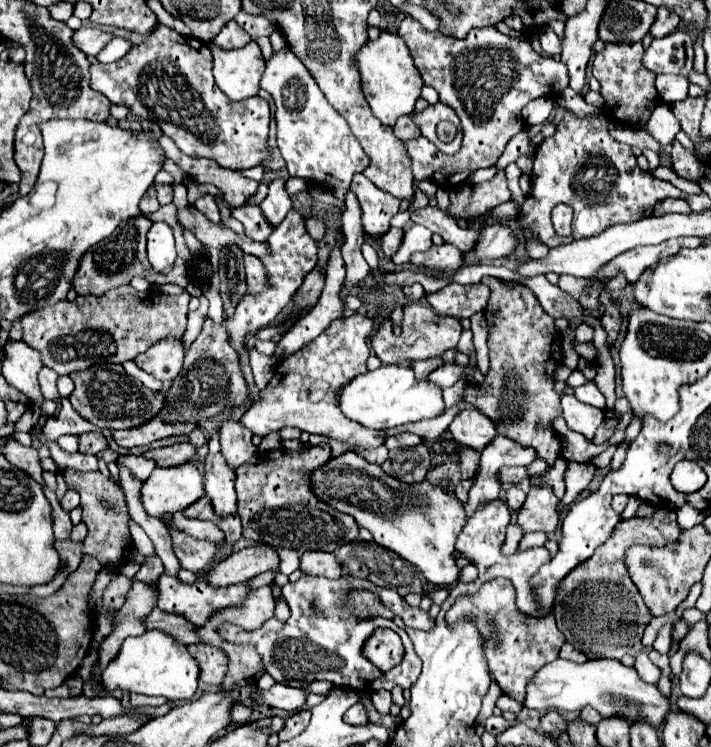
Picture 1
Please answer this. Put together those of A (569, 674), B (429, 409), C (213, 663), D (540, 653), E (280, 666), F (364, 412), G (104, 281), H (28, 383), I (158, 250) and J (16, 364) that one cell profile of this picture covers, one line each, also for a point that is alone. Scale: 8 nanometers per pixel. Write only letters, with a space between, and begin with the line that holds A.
A
B F
C
D
E
G
H J
I

